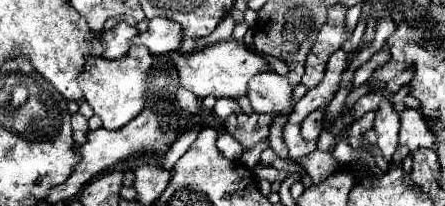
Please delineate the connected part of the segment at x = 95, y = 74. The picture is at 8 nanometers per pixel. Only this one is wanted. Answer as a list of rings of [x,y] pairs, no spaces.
[[[131,46],[131,52],[127,52],[127,56],[119,60],[103,60],[103,58],[87,60],[81,78],[81,88],[93,112],[103,120],[103,128],[117,130],[135,116],[139,116],[139,112],[145,108],[145,102],[149,98],[151,64],[153,64],[153,56],[145,46]]]

